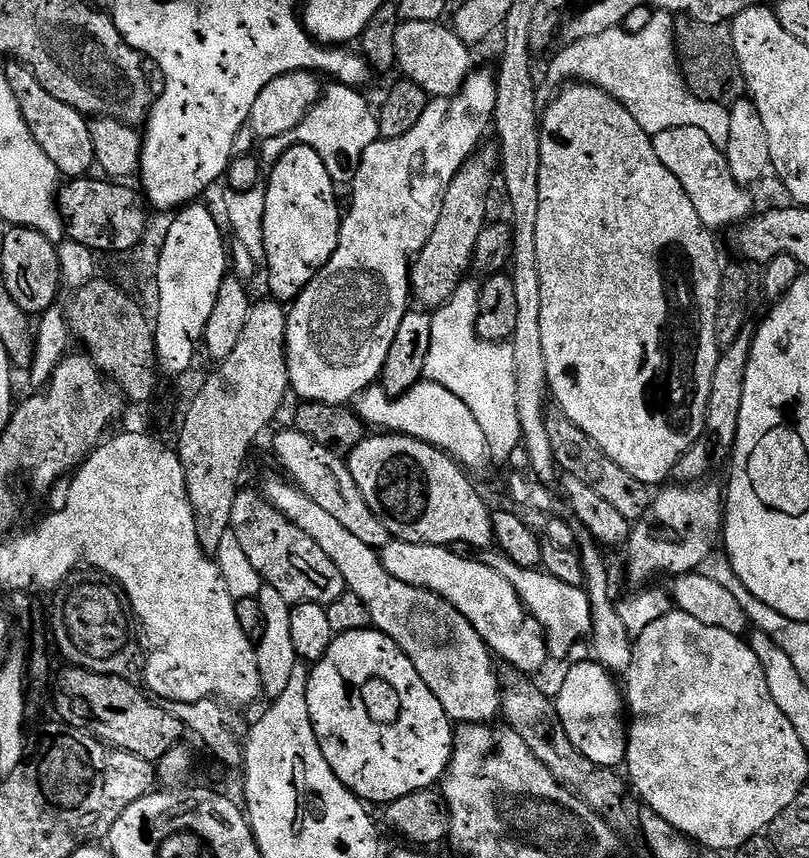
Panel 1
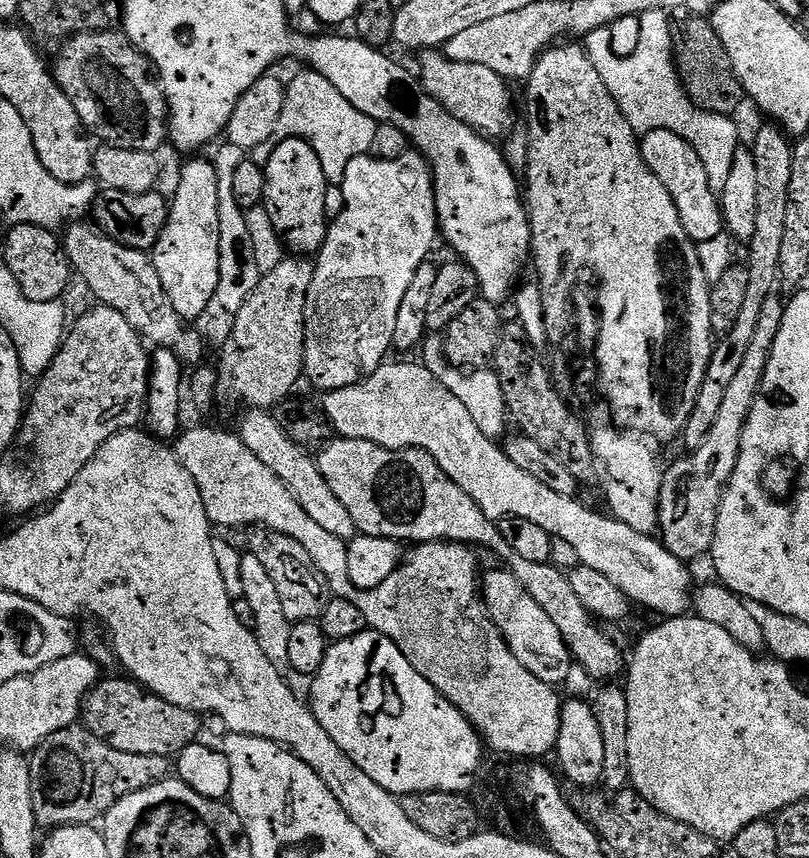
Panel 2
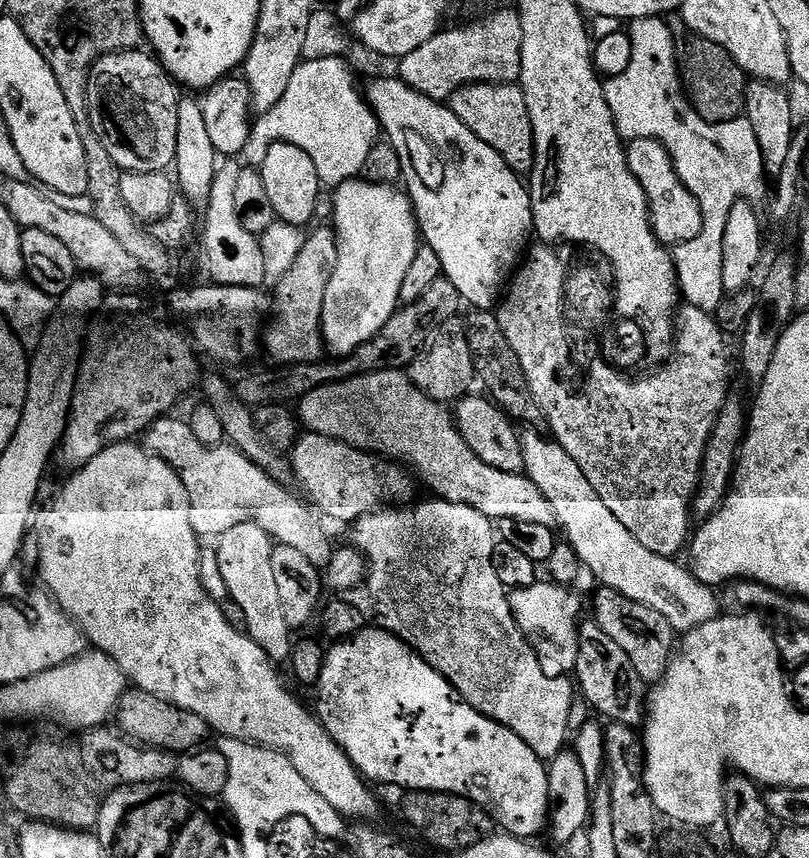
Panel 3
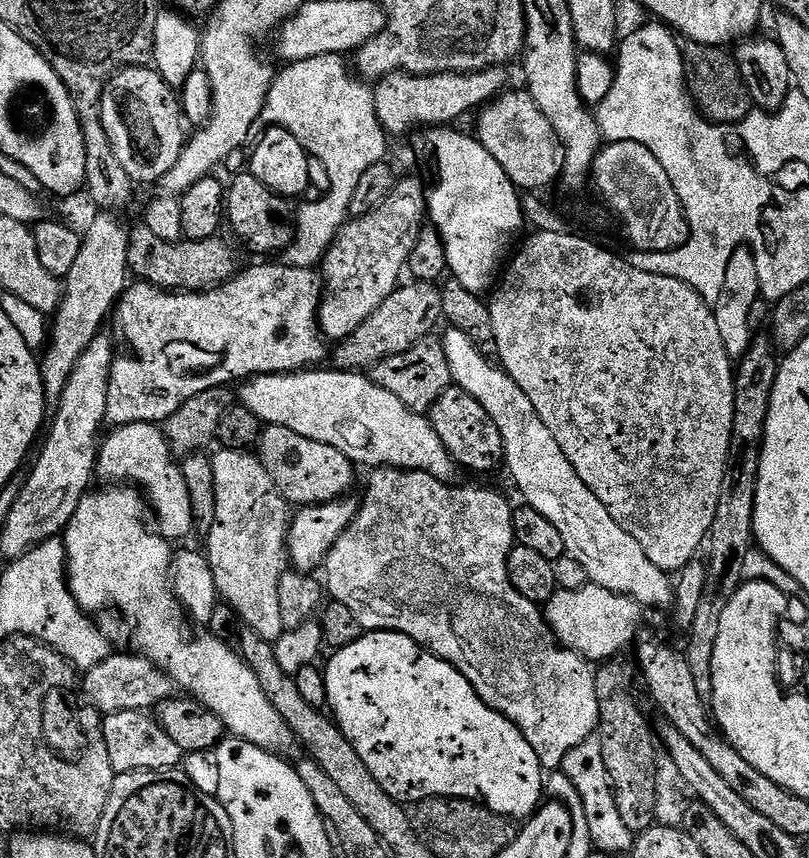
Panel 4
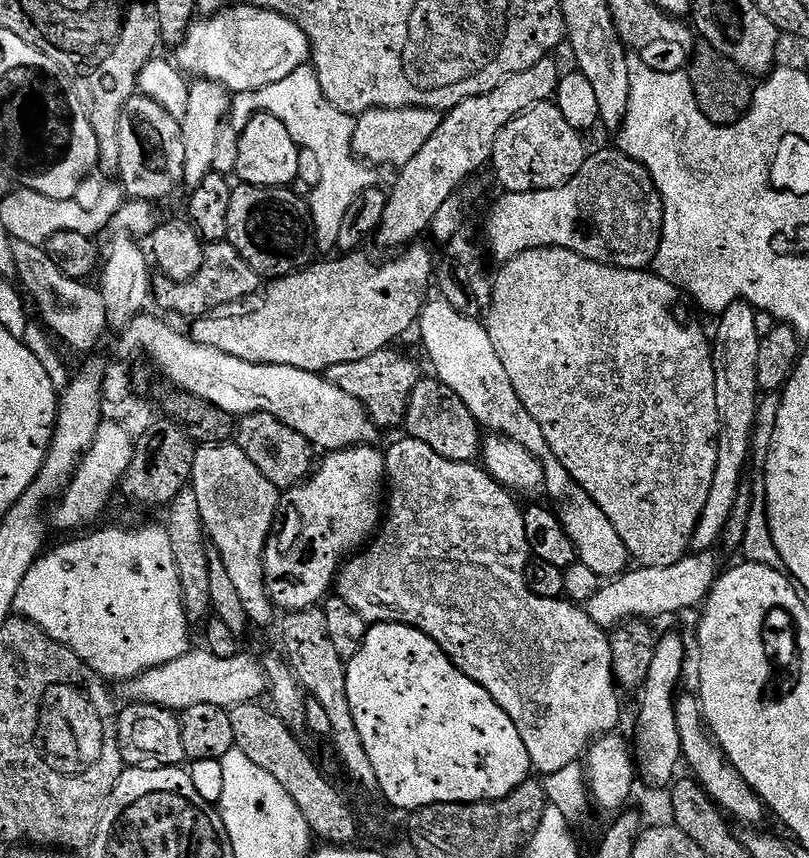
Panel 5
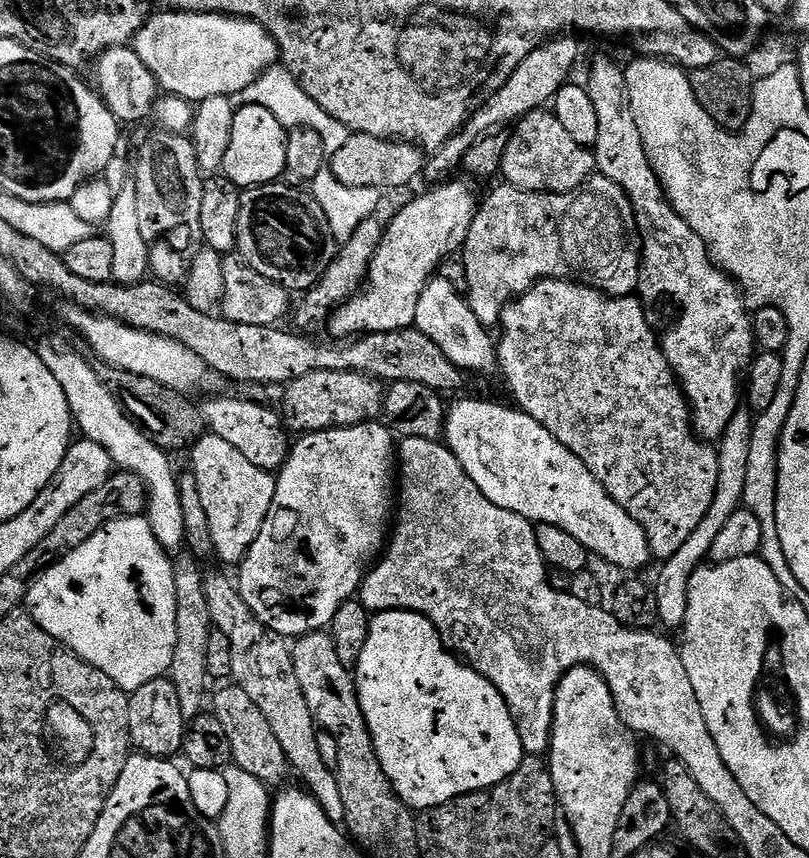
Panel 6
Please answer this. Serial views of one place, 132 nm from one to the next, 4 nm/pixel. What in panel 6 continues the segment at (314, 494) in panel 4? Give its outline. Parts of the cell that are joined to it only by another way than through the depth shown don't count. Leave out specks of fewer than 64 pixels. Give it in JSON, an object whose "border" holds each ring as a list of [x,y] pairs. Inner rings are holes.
{"border":[[[216,396],[202,404],[202,415],[207,431],[213,436],[230,442],[246,459],[262,470],[276,474],[286,462],[290,447],[290,433],[284,427],[279,411],[267,408],[267,403],[240,396]]]}

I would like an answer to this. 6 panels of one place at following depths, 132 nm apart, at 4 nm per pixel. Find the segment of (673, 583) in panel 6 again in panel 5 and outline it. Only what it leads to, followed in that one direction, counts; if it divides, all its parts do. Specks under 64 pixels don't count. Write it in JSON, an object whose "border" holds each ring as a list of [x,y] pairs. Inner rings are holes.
{"border":[[[736,300],[725,312],[719,313],[720,325],[714,332],[712,361],[714,362],[714,390],[718,394],[718,466],[714,469],[714,483],[702,510],[702,518],[692,535],[692,552],[711,552],[721,543],[726,522],[734,514],[734,502],[738,502],[740,485],[745,483],[744,471],[753,455],[753,436],[756,428],[756,412],[762,393],[758,386],[758,346],[762,339],[756,321],[757,311],[747,300]]]}

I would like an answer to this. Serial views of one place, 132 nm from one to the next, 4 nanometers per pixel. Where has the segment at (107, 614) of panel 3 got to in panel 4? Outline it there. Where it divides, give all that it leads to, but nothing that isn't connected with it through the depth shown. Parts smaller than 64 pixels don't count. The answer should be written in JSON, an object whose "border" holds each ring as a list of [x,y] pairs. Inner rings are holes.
{"border":[[[132,486],[104,487],[108,488],[97,487],[82,498],[78,510],[74,510],[74,518],[70,518],[62,533],[64,549],[68,555],[68,590],[80,609],[89,614],[97,614],[96,612],[104,612],[107,608],[117,608],[132,631],[132,648],[136,655],[144,656],[165,672],[177,689],[185,688],[188,691],[185,693],[191,699],[218,714],[218,718],[231,735],[267,752],[287,753],[287,748],[293,747],[294,744],[290,726],[286,726],[286,722],[282,722],[282,714],[278,714],[278,710],[270,706],[270,698],[266,698],[254,670],[250,670],[239,651],[231,643],[214,638],[211,634],[203,634],[204,636],[198,637],[197,640],[192,640],[184,605],[176,597],[172,582],[174,548],[163,536],[153,529],[152,533],[144,525],[145,497]]]}

